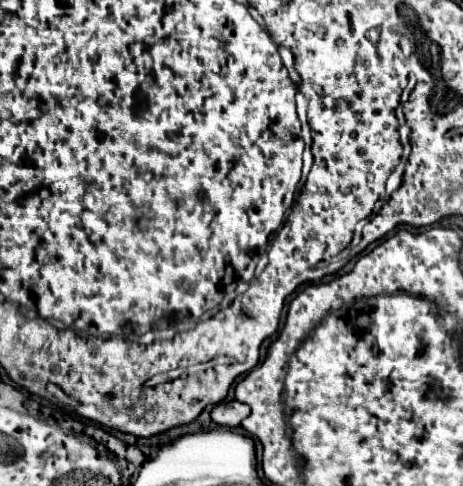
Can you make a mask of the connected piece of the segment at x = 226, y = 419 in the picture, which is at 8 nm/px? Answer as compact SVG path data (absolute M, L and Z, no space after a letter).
M238 400L232 402L222 402L212 410L212 420L220 426L228 426L228 428L238 428L240 422L250 414L250 406L242 404Z

